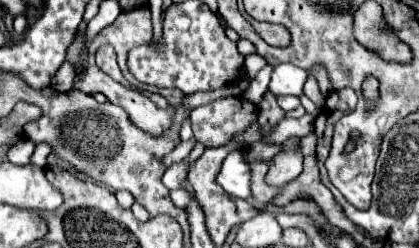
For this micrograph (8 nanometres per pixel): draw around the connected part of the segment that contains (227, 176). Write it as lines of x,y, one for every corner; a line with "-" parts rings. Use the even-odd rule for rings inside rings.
230,152
226,160
222,162
222,170
218,174
218,184
236,198
250,198
250,178
252,178
252,168
246,162
242,152

